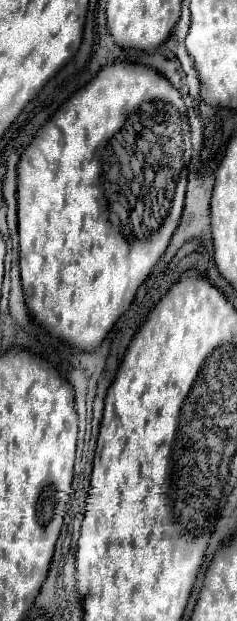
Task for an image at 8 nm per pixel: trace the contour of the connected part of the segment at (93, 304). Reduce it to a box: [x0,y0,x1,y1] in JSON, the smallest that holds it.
[17,62,191,352]

